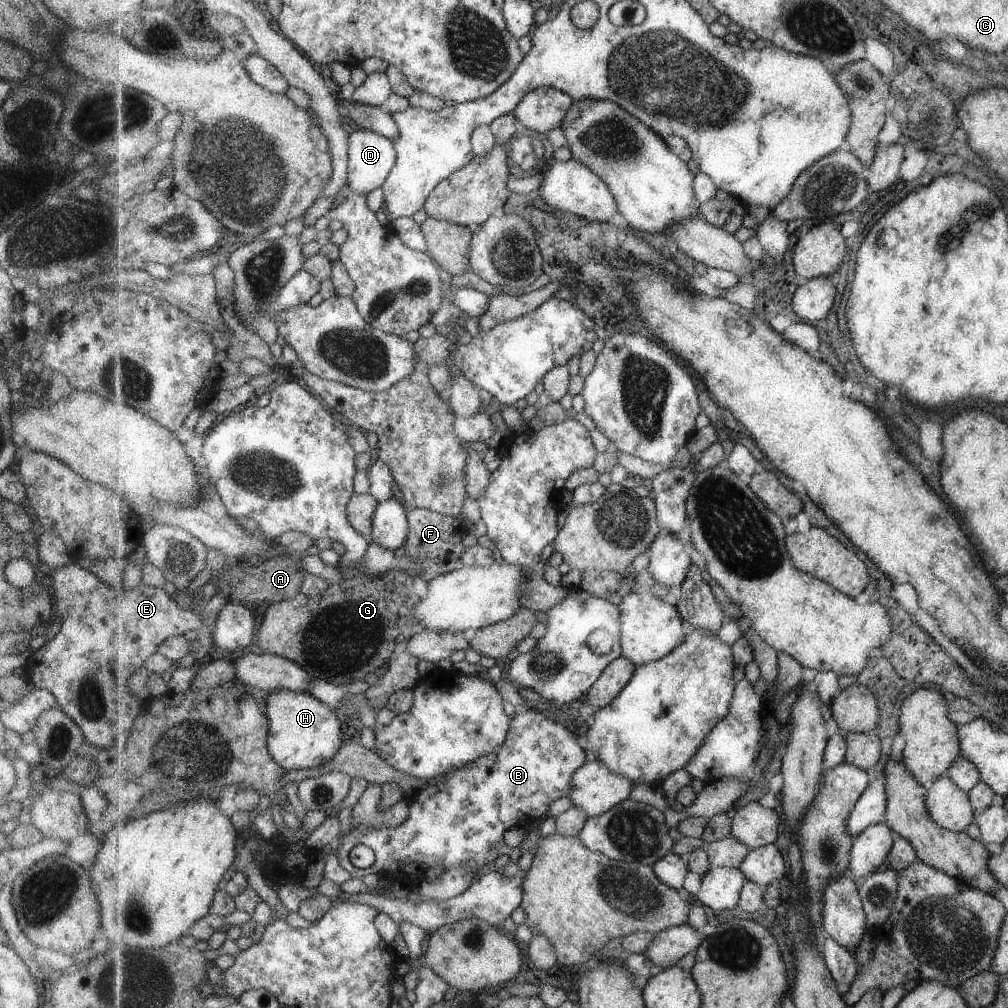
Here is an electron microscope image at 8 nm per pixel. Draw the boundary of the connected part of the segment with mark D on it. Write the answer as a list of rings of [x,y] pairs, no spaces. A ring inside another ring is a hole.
[[[360,129],[350,134],[348,185],[355,193],[377,192],[392,173],[398,150],[392,139]]]

